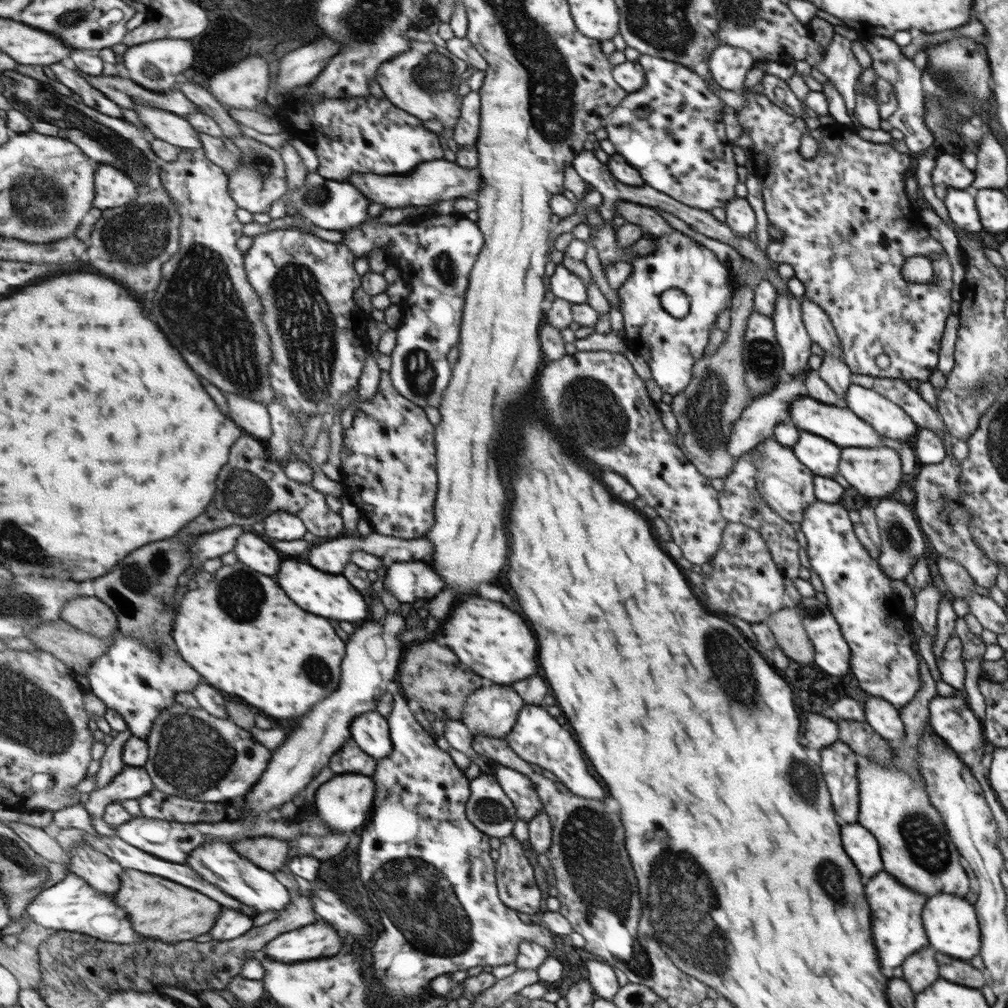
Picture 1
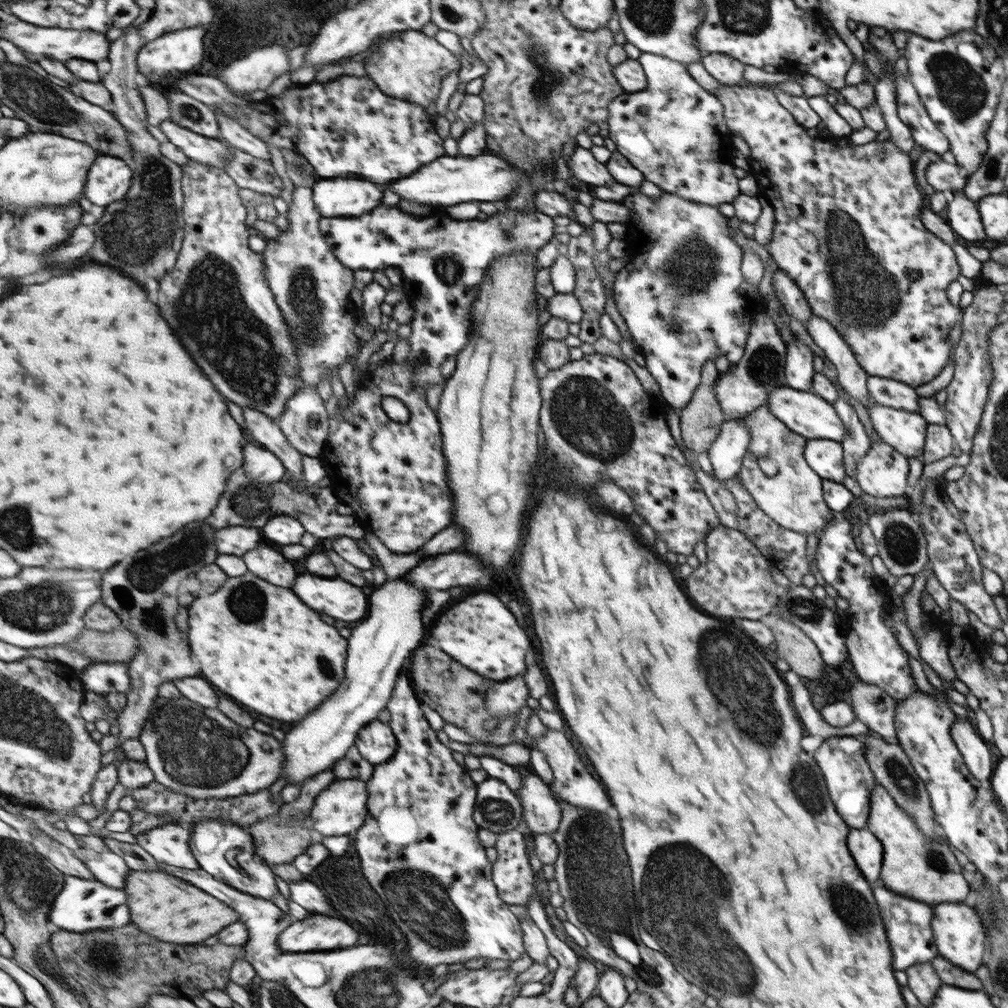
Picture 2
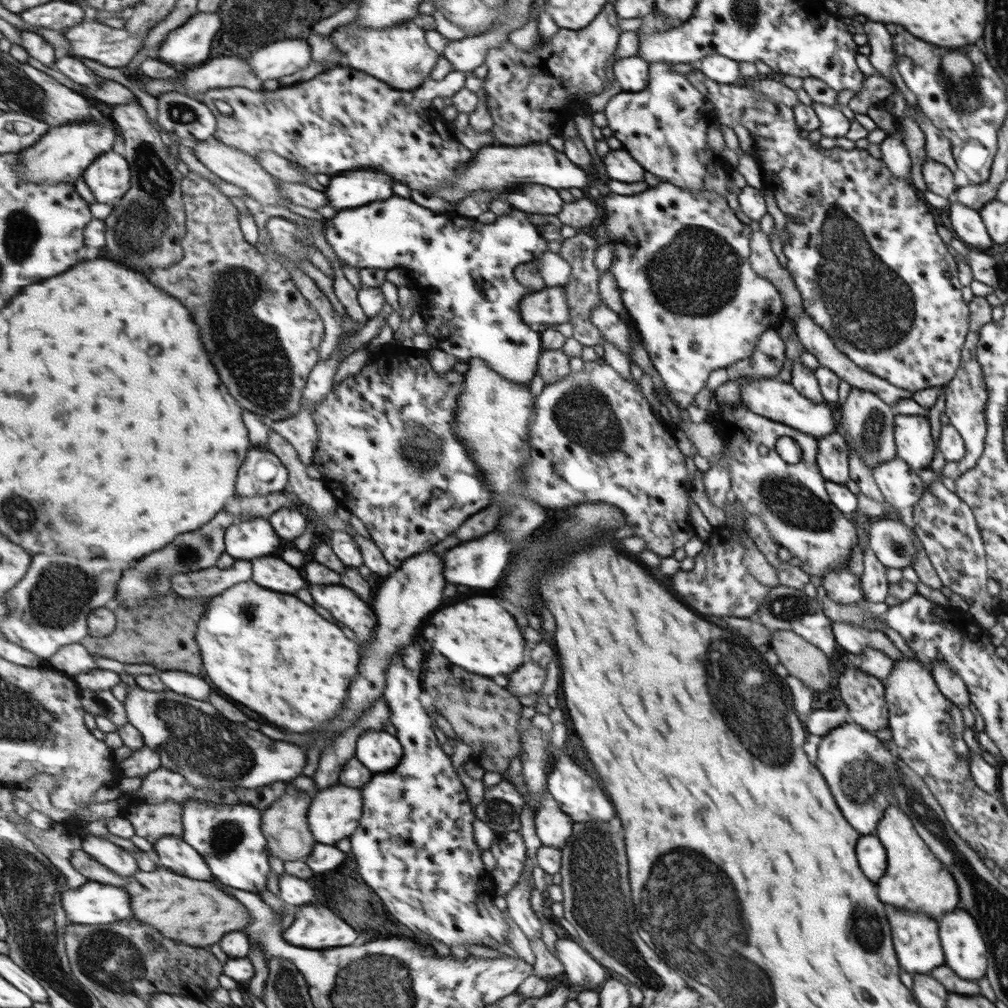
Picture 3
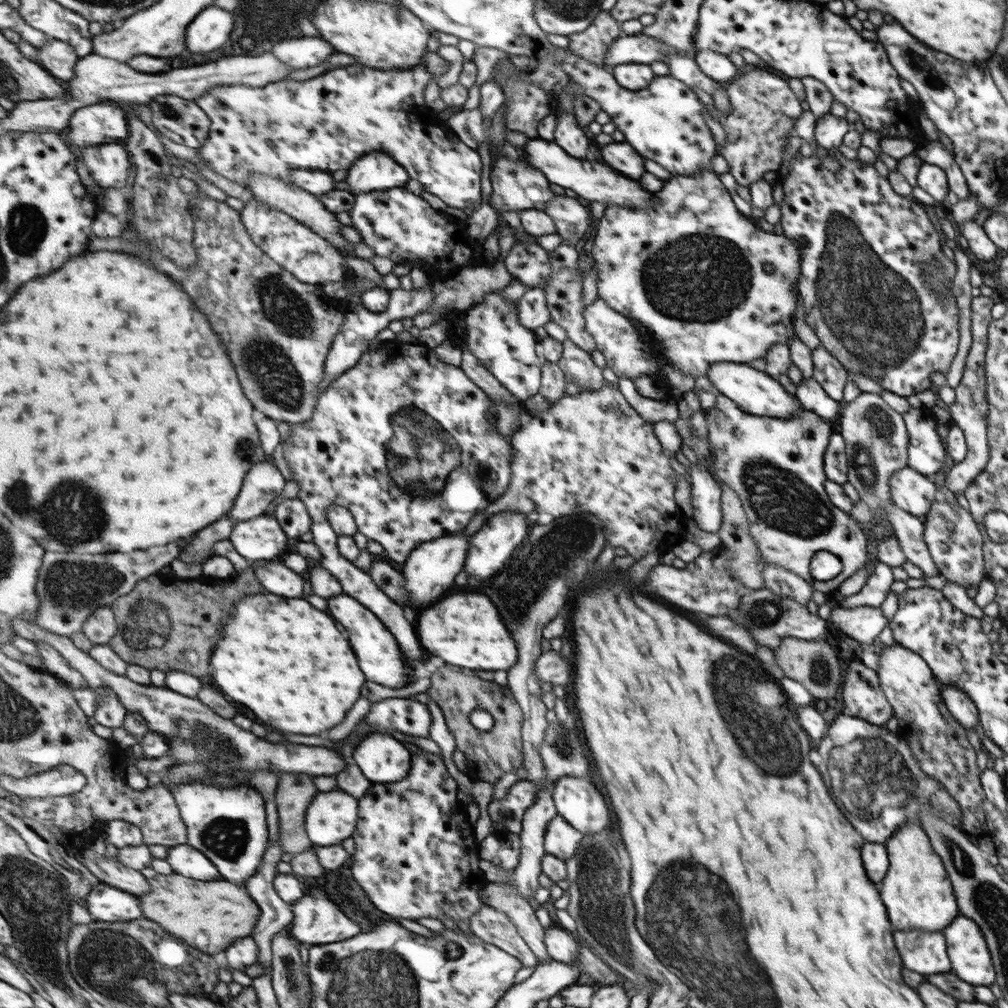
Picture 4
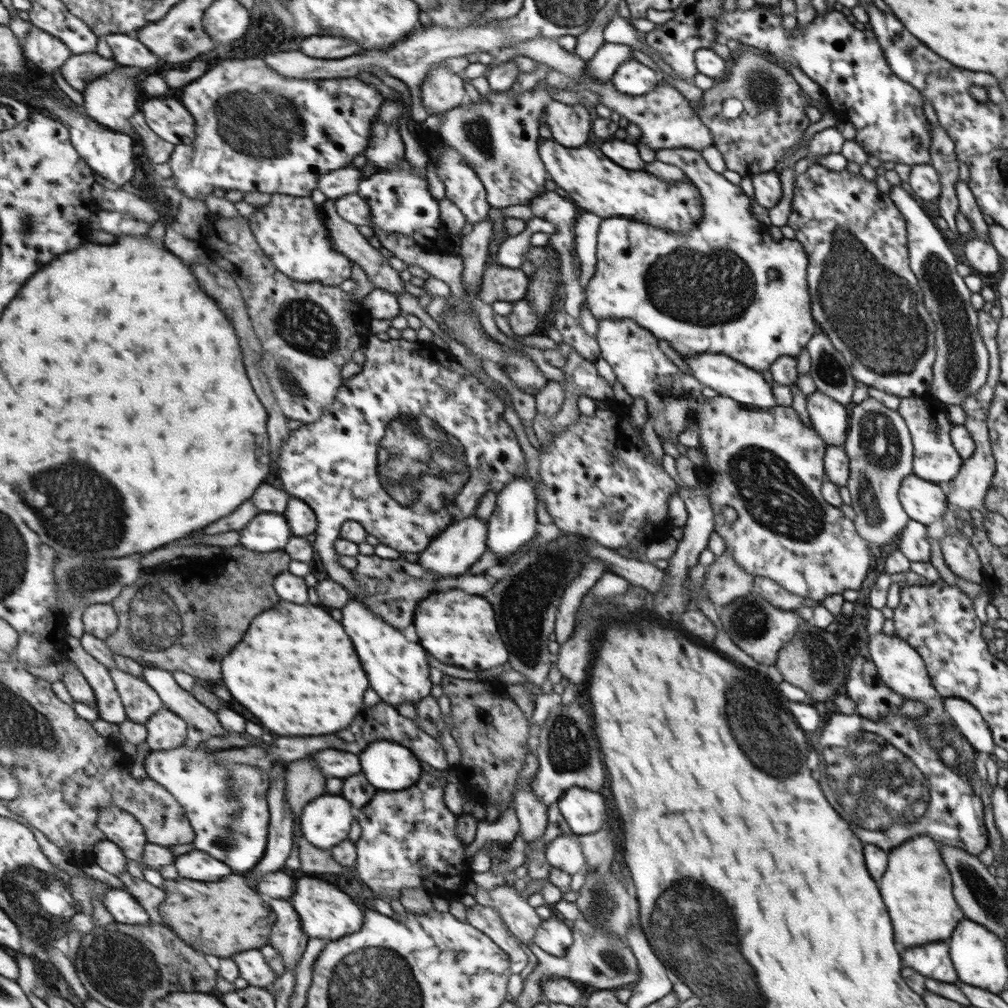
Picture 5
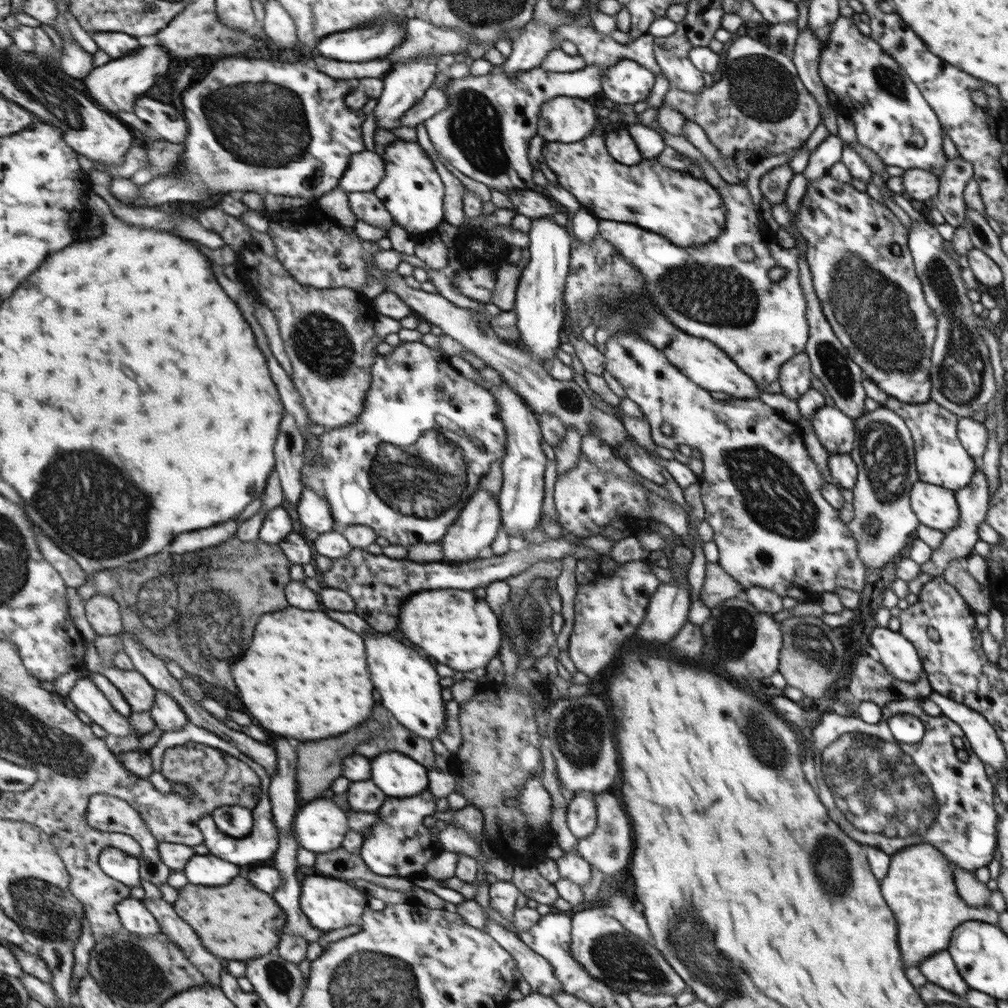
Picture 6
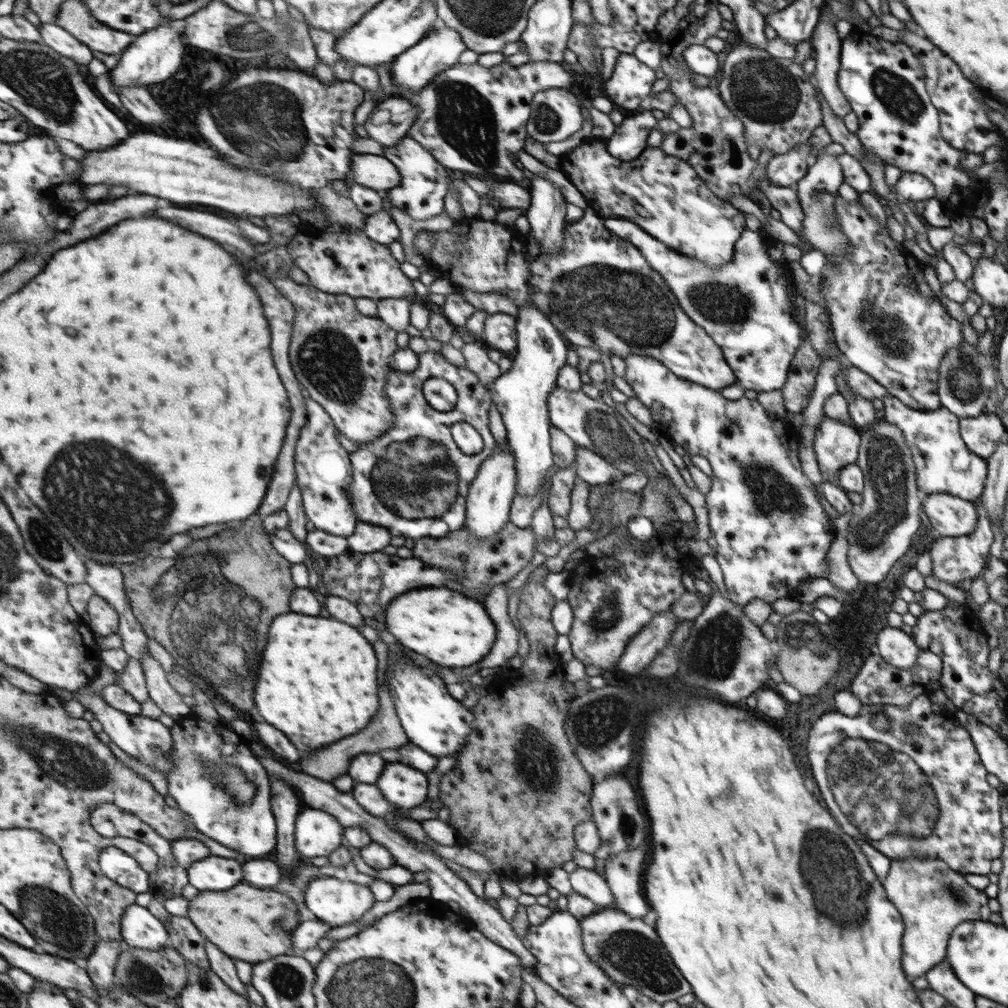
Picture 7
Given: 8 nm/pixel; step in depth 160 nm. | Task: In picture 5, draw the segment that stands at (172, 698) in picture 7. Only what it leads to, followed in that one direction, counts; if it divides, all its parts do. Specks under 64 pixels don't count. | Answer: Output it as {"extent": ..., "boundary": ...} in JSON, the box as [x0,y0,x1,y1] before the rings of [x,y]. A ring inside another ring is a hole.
{"extent":[147,706,190,750],"boundary":[[[165,706],[147,722],[150,750],[171,750],[184,743],[190,726],[176,712]]]}

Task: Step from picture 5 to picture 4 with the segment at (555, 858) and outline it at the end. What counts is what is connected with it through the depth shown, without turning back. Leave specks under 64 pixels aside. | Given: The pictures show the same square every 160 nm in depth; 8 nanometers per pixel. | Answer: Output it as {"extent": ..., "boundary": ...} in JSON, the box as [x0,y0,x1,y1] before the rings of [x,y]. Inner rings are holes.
{"extent":[543,815,582,860],"boundary":[[[555,815],[548,823],[543,837],[544,852],[559,860],[567,860],[577,852],[582,833],[569,826],[564,818]]]}

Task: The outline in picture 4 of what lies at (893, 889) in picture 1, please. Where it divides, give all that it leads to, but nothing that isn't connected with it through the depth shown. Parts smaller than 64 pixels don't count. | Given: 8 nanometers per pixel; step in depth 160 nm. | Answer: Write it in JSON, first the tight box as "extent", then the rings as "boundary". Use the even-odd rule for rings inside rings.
{"extent":[894,928,949,974],"boundary":[[[910,928],[894,930],[897,950],[900,951],[907,970],[917,974],[937,974],[949,972],[949,960],[945,954],[942,932],[925,932]]]}

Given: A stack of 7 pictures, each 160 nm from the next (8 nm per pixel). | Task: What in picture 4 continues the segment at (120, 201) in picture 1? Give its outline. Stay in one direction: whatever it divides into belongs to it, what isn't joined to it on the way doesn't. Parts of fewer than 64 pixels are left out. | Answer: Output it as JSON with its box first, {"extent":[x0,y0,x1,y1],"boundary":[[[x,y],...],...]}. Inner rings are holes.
{"extent":[80,142,132,189],"boundary":[[[125,142],[85,145],[80,153],[86,168],[101,188],[121,189],[127,186],[132,156],[128,154]]]}

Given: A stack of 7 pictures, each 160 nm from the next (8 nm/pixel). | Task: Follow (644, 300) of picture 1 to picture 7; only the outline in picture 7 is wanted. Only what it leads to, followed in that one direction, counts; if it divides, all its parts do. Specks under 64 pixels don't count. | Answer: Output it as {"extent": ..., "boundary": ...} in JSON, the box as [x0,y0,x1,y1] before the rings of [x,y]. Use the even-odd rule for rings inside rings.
{"extent":[604,217,807,393],"boundary":[[[609,217],[604,222],[613,234],[636,246],[649,266],[664,280],[669,278],[677,302],[689,310],[692,322],[703,328],[720,347],[741,387],[756,393],[780,390],[785,384],[789,363],[807,335],[796,319],[795,292],[788,265],[777,266],[767,256],[761,236],[757,246],[757,230],[745,227],[735,245],[732,260],[711,272],[703,262],[685,258],[665,248],[662,242],[655,242],[649,233],[628,219]]]}

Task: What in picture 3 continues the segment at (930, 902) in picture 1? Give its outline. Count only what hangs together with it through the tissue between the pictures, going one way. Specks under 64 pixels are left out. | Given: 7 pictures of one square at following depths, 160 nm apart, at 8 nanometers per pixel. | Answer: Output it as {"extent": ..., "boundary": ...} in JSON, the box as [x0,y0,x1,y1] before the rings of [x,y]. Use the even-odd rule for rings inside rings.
{"extent":[937,909,987,980],"boundary":[[[961,909],[945,912],[937,923],[951,970],[959,978],[979,980],[987,970],[987,950],[975,920]]]}

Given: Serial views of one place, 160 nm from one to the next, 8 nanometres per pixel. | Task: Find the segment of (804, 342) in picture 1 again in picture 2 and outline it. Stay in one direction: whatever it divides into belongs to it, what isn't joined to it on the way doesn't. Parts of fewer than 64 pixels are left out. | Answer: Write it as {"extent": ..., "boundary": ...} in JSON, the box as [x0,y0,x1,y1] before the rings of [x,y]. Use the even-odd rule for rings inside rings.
{"extent":[785,333,813,391],"boundary":[[[788,333],[788,358],[785,361],[785,384],[795,390],[809,391],[811,388],[813,353],[793,333]]]}

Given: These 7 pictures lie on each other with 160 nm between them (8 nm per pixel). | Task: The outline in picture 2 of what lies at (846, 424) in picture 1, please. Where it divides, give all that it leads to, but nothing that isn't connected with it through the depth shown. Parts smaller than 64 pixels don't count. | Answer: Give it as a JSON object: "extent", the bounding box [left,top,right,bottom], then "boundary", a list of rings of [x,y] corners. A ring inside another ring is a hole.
{"extent":[764,386,845,442],"boundary":[[[787,386],[777,388],[766,394],[764,405],[789,430],[800,434],[808,440],[817,438],[840,442],[845,436],[845,429],[834,411],[833,405],[825,402],[820,396],[811,394],[809,391],[795,390]]]}

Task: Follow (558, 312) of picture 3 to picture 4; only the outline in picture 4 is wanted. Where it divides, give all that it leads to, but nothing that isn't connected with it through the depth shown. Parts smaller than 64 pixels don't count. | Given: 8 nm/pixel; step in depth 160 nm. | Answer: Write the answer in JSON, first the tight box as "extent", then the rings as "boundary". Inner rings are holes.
{"extent":[515,287,549,330],"boundary":[[[539,287],[527,288],[515,302],[519,325],[534,330],[549,322],[545,297],[545,293]]]}

